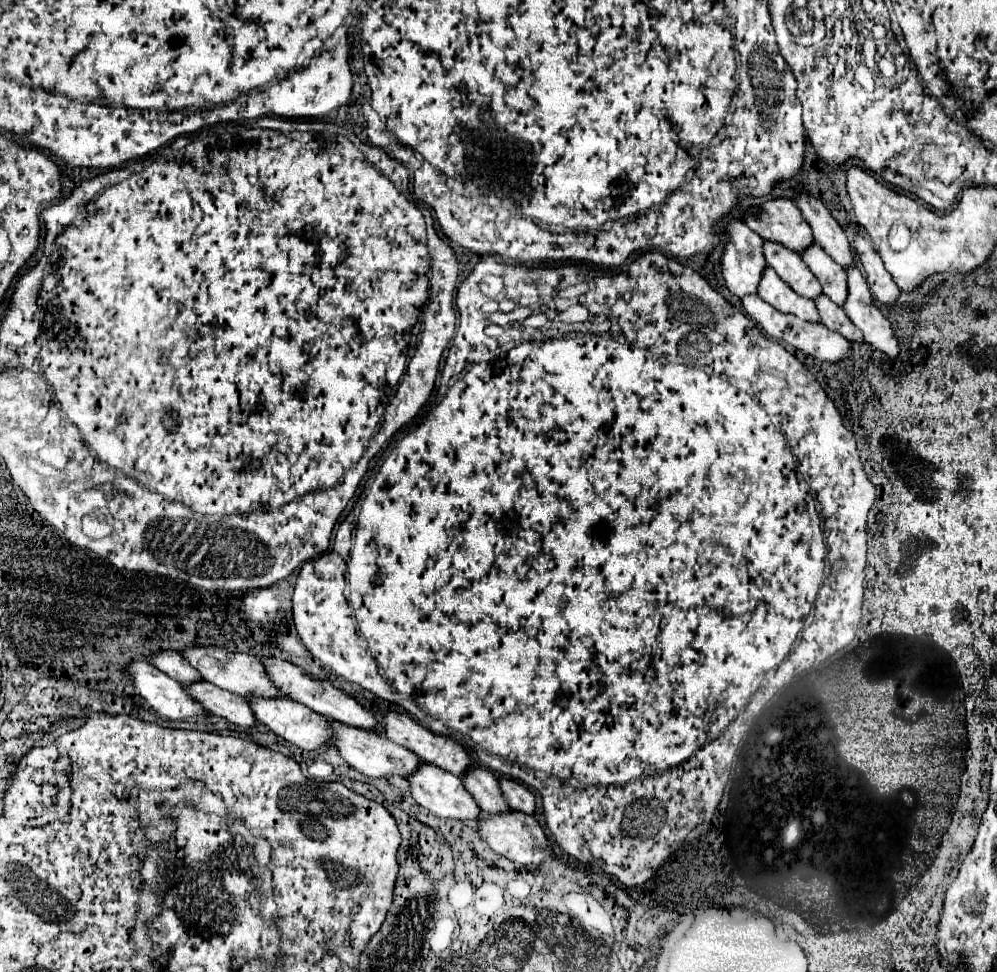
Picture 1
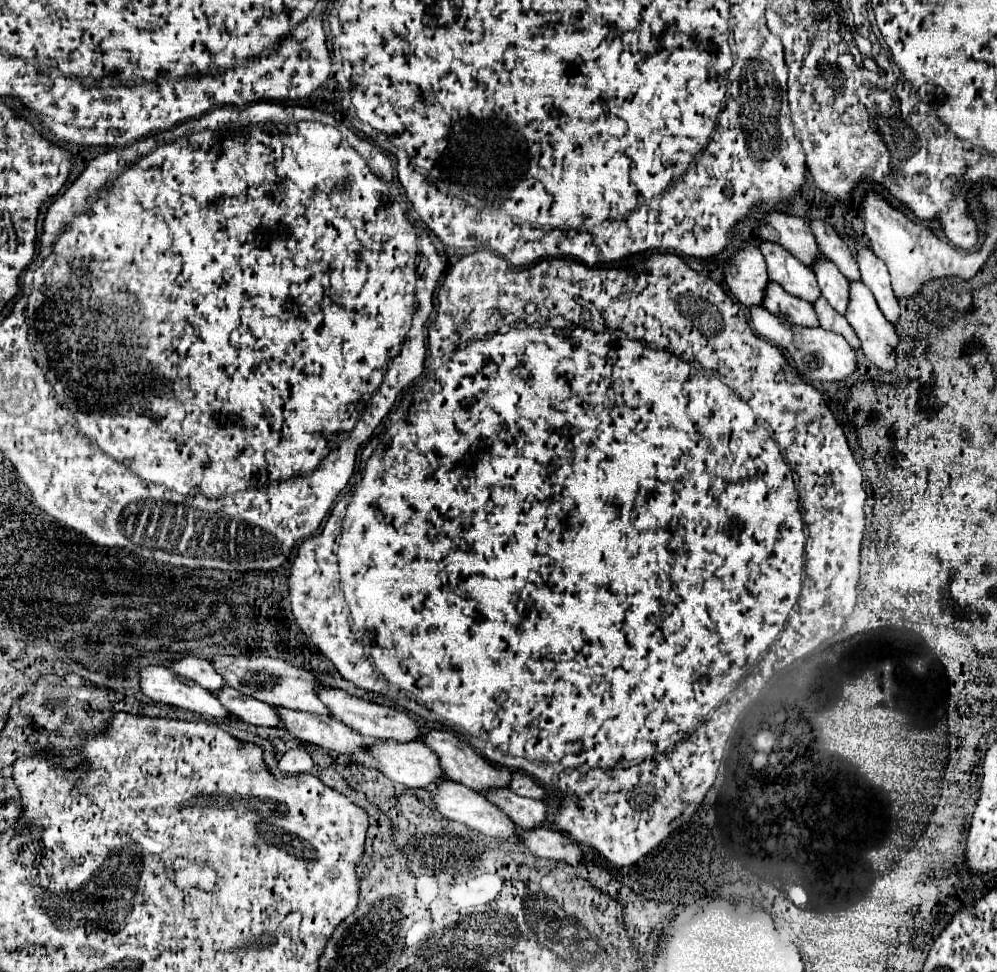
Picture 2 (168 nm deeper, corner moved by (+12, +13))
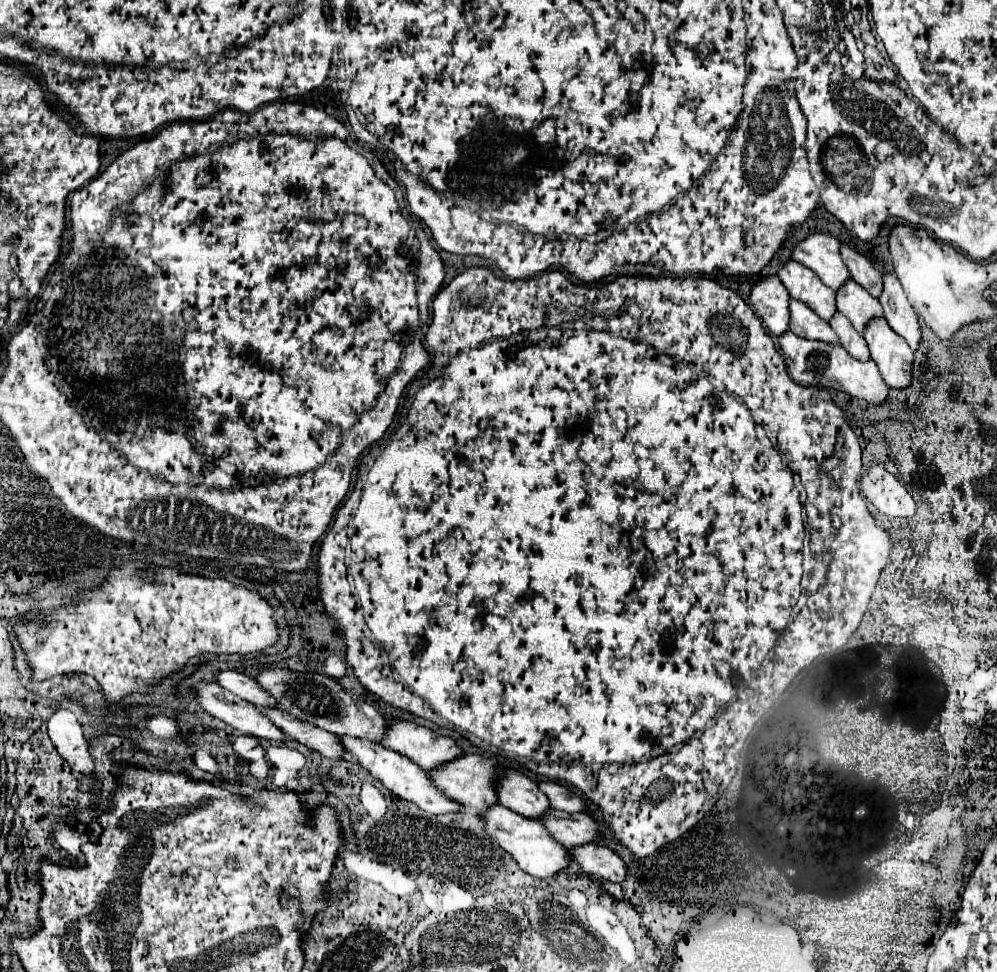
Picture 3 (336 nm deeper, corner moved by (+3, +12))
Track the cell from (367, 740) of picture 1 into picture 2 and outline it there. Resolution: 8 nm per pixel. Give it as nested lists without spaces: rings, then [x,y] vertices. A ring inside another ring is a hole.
[[[375,741],[371,755],[379,763],[383,775],[413,789],[435,791],[437,785],[447,779],[439,765],[439,757],[421,741],[403,745],[393,741]]]

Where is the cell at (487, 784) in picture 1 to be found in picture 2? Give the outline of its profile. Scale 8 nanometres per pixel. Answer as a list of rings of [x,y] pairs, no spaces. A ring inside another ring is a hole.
[[[497,789],[485,795],[499,809],[503,809],[511,817],[511,821],[515,821],[515,825],[519,825],[525,831],[543,827],[547,823],[547,805],[543,801],[519,797],[509,789]]]

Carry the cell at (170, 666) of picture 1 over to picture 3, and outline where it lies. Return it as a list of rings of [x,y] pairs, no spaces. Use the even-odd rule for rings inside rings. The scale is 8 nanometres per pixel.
[[[220,670],[220,672],[216,672],[216,682],[224,690],[228,690],[228,692],[232,692],[232,694],[248,700],[248,702],[252,702],[254,706],[276,706],[274,698],[270,698],[270,694],[260,690],[260,686],[256,684],[254,678],[242,674],[242,672]]]

